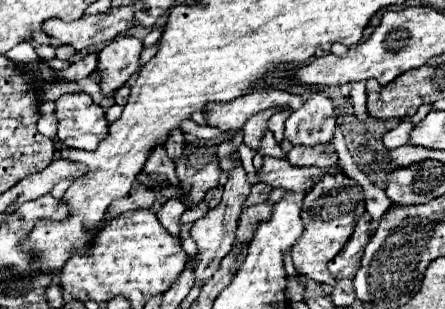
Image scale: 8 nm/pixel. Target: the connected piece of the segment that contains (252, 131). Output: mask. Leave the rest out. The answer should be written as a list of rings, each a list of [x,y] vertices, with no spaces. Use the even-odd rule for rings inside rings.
[[[272,108],[272,112],[260,112],[260,114],[252,116],[252,120],[248,120],[248,122],[244,124],[244,142],[246,142],[246,146],[258,150],[260,138],[262,138],[262,134],[264,134],[266,128],[268,128],[266,122],[268,122],[268,118],[270,118],[274,112],[276,112],[276,108]]]

